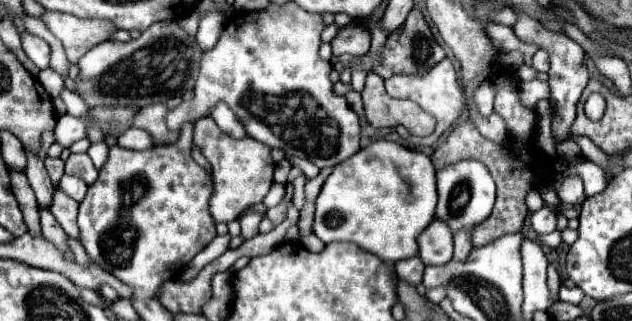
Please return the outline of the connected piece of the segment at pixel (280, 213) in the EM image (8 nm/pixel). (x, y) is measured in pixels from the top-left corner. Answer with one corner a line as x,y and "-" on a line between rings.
287,184
287,194
285,194
285,198
283,198
283,202
279,204
279,206
275,206
275,208
269,208
267,210
267,218
273,222
273,226
277,226
277,224
281,224
283,220
285,220
285,210
287,210
287,202
291,200
291,194
293,194
293,186
291,184

